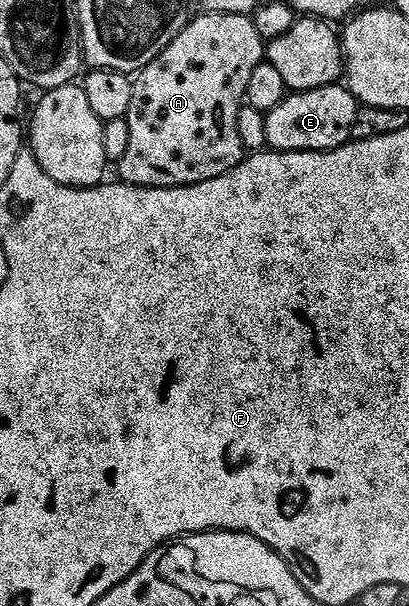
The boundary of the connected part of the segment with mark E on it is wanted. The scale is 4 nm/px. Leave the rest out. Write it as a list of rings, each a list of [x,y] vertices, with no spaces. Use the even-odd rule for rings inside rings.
[[[336,83],[320,89],[310,89],[304,93],[292,92],[271,113],[266,114],[265,135],[268,146],[280,153],[325,153],[329,149],[340,149],[351,141],[353,119],[357,119],[360,109],[359,100],[351,94],[350,89]]]

